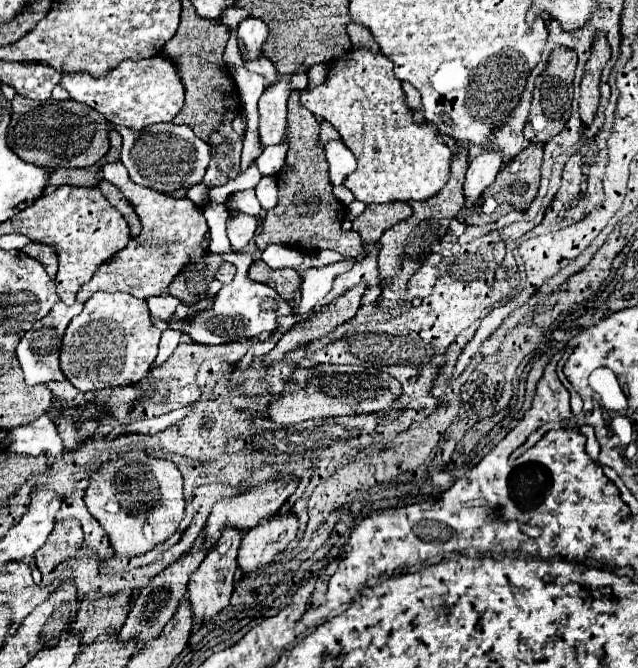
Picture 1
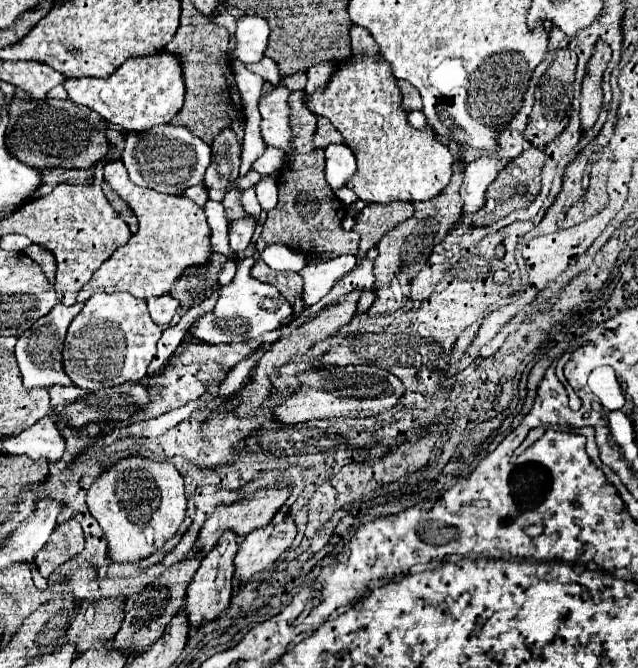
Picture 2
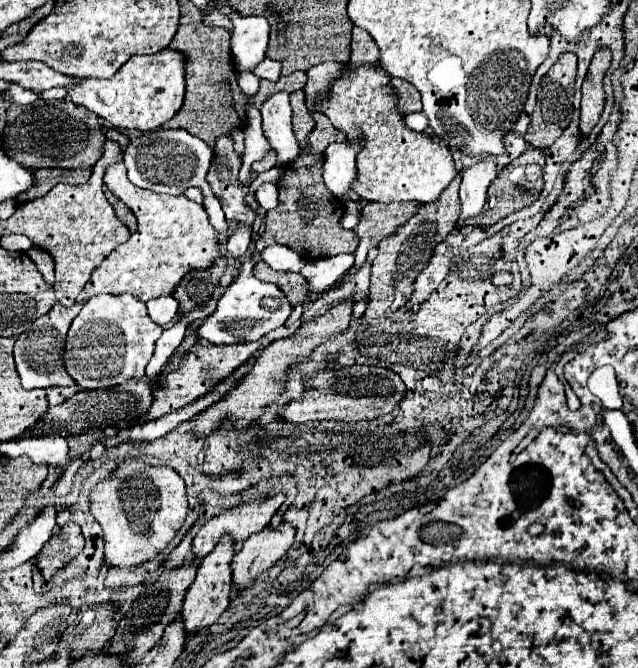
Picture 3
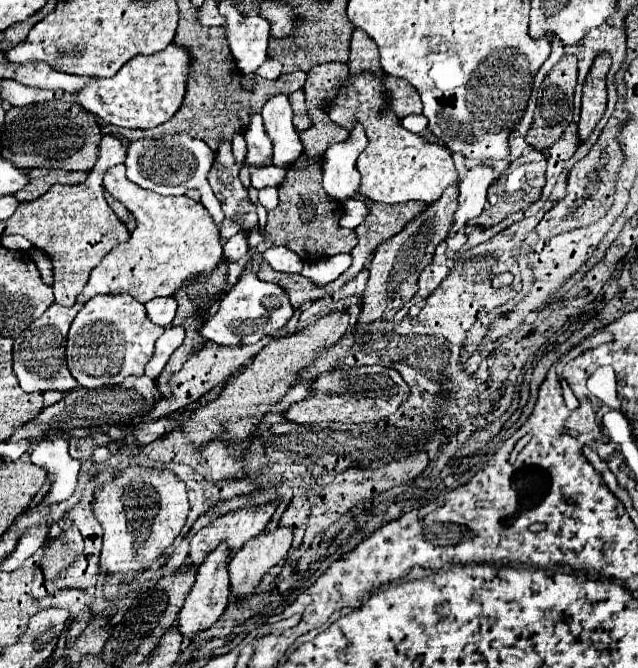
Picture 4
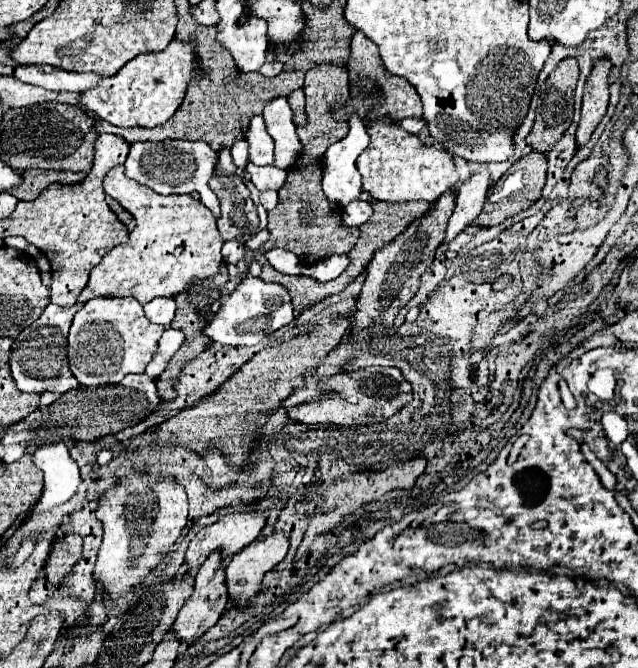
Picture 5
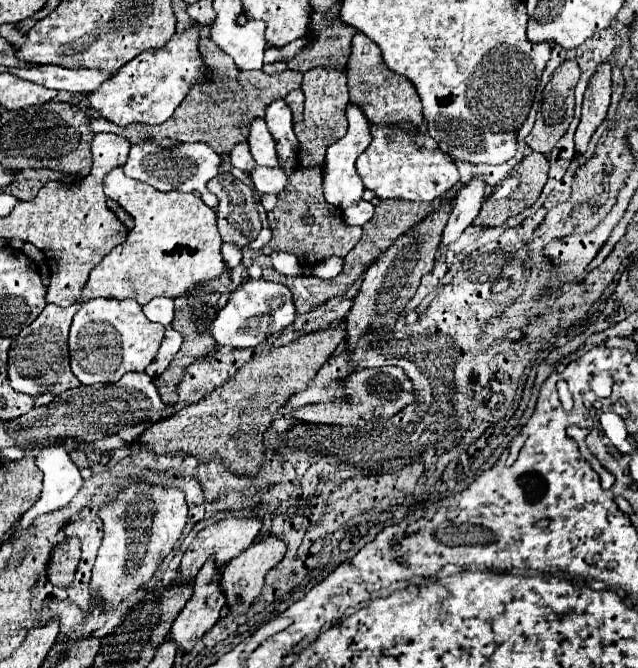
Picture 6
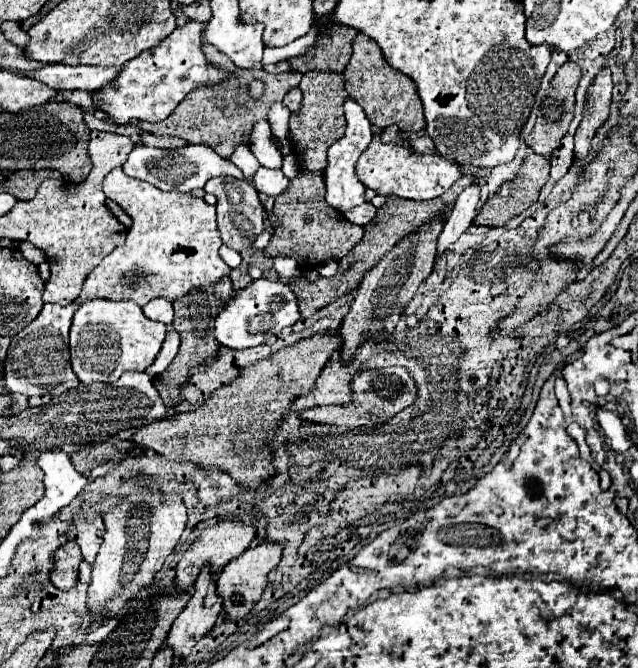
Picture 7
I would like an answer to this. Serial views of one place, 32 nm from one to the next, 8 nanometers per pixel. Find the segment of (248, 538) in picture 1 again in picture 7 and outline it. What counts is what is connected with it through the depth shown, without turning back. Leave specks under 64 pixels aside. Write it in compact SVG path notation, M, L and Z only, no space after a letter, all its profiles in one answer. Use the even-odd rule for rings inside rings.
M266 540L266 542L260 542L258 546L248 548L246 552L242 552L238 558L234 558L222 568L216 584L218 584L220 596L224 598L224 616L228 620L244 618L254 608L254 604L260 600L266 588L268 572L280 562L280 558L282 558L282 544L274 540Z

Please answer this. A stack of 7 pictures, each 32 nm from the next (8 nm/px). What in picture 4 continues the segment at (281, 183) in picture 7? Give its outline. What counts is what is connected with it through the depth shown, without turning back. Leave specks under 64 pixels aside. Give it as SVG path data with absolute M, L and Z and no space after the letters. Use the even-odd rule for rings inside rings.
M266 166L266 168L250 168L250 174L252 174L252 188L260 190L266 186L278 188L286 176L286 170L278 166Z

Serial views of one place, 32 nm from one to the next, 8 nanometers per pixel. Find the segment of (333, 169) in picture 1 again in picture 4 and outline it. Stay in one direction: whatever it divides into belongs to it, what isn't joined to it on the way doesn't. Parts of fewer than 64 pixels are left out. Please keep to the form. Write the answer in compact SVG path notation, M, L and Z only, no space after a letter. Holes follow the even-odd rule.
M355 124L344 142L330 144L324 152L324 188L334 200L350 200L360 184L360 172L356 170L356 158L366 148L366 134L361 124Z

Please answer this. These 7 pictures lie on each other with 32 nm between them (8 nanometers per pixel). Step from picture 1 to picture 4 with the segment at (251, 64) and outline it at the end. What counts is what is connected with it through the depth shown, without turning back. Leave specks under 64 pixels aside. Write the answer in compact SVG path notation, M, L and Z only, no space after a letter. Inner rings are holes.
M266 60L266 62L256 70L258 76L268 78L268 80L276 80L276 78L280 76L280 72L282 72L282 64L276 62L276 60Z

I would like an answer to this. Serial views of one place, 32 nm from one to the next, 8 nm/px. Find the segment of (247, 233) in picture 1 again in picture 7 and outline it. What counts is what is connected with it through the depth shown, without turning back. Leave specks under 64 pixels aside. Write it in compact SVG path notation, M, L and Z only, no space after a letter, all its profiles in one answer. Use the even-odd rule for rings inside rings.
M222 246L222 248L220 248L220 256L222 256L222 260L224 260L230 268L238 268L240 262L242 262L240 252L236 252L236 250L228 248L228 246Z

